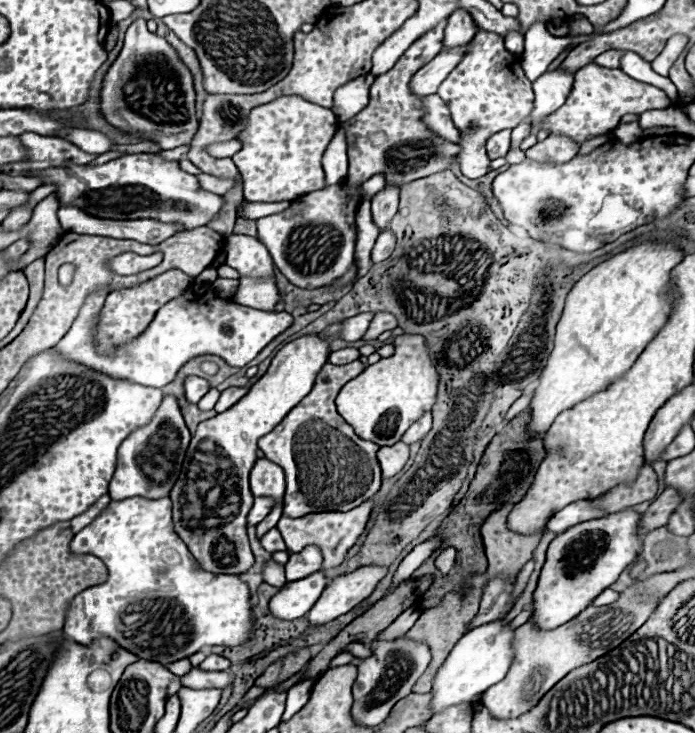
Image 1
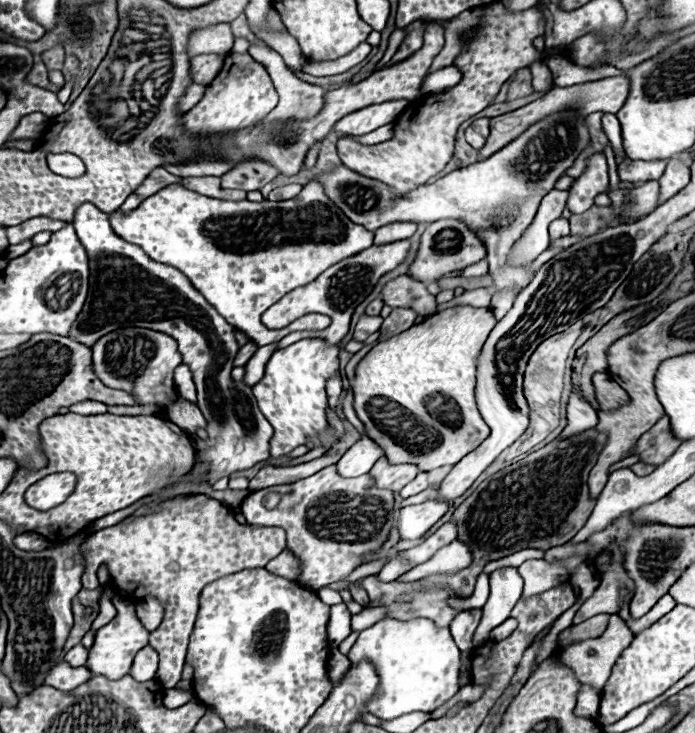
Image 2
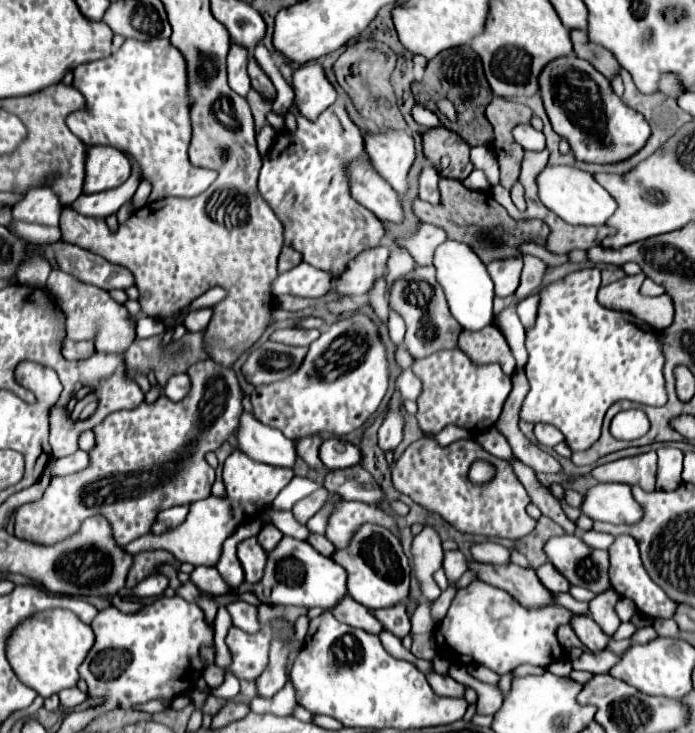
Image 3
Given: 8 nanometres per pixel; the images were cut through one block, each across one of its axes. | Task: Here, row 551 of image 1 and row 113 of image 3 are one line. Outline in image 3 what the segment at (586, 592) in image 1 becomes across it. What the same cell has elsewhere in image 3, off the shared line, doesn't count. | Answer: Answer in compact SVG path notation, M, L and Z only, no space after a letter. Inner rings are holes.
M574 54L556 58L554 62L550 62L542 70L540 90L542 90L542 100L544 100L544 106L546 106L548 118L552 122L552 128L562 138L566 138L570 142L572 152L574 152L576 160L580 160L580 162L590 162L590 164L624 162L630 156L634 156L636 152L640 152L646 146L646 142L652 134L650 124L646 122L646 118L640 112L636 112L636 110L628 108L626 104L622 104L622 100L614 94L610 82L600 72L596 72L586 60L578 60Z

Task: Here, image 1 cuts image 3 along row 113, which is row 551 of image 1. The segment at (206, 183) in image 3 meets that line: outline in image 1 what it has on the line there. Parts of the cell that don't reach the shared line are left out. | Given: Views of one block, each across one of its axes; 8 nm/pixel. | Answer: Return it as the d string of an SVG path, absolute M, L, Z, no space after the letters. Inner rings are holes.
M168 496L164 498L156 498L156 500L150 500L150 498L126 498L122 502L110 502L110 506L106 506L86 528L82 528L72 544L70 544L72 552L76 554L94 554L98 556L102 562L106 562L106 568L108 568L108 578L106 582L102 584L96 584L92 588L86 588L82 590L70 604L70 610L66 614L66 624L64 624L64 636L76 640L76 642L82 642L82 644L92 644L92 640L96 640L98 636L106 634L110 638L114 638L120 646L124 646L126 650L138 654L140 658L144 660L150 660L150 662L160 662L164 666L176 662L176 660L182 660L182 658L188 658L192 656L194 652L198 652L202 646L240 646L244 644L246 640L250 640L252 632L254 632L254 612L252 612L252 604L250 604L250 588L246 582L240 580L238 574L210 574L206 570L202 570L196 562L196 558L188 552L186 544L178 538L178 534L174 532L174 524L172 524L172 502Z

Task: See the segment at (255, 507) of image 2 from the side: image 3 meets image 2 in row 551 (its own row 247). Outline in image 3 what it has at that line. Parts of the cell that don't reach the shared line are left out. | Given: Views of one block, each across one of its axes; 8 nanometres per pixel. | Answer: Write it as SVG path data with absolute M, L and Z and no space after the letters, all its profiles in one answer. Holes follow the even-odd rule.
M294 102L290 104L290 114L294 114L294 118L296 118L296 130L294 132L282 130L278 134L278 138L274 140L270 152L262 158L258 190L260 190L262 198L274 208L274 212L284 218L286 246L300 252L302 260L308 262L310 266L320 268L332 276L340 276L348 268L350 260L354 260L360 252L364 252L368 248L380 246L380 242L386 234L384 224L370 210L360 206L350 196L348 162L352 162L356 158L368 158L366 150L364 150L364 134L352 122L352 118L350 120L340 118L340 116L348 116L342 102L334 102L316 120L306 120L298 112L298 106Z

